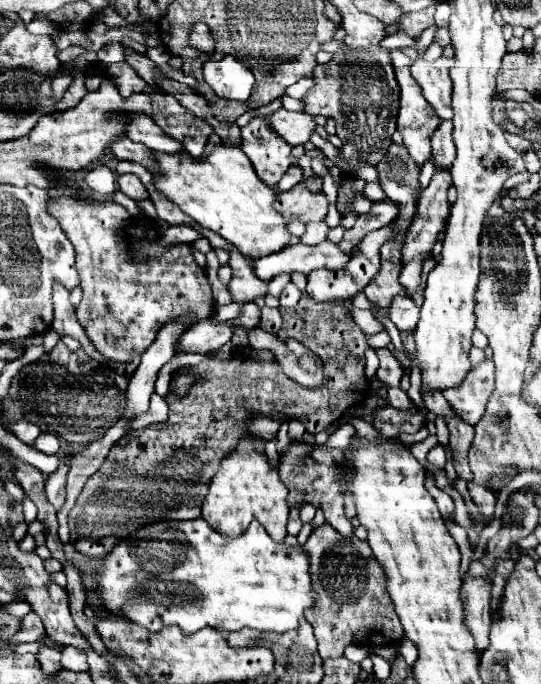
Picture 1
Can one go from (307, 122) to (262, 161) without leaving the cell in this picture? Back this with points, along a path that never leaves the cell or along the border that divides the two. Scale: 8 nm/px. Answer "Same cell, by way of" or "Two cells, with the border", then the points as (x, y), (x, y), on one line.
Two cells, with the border (270, 116), (271, 128), (275, 129), (275, 132), (277, 132), (277, 134), (279, 134), (280, 137), (283, 137), (283, 140), (286, 140), (292, 147)

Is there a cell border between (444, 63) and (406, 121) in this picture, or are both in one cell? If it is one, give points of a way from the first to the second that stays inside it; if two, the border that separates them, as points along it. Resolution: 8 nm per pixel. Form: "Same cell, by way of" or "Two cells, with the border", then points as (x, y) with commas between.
Two cells, with the border (414, 58), (411, 74), (423, 89), (423, 96), (425, 96), (427, 102), (434, 108), (436, 115), (442, 121)

